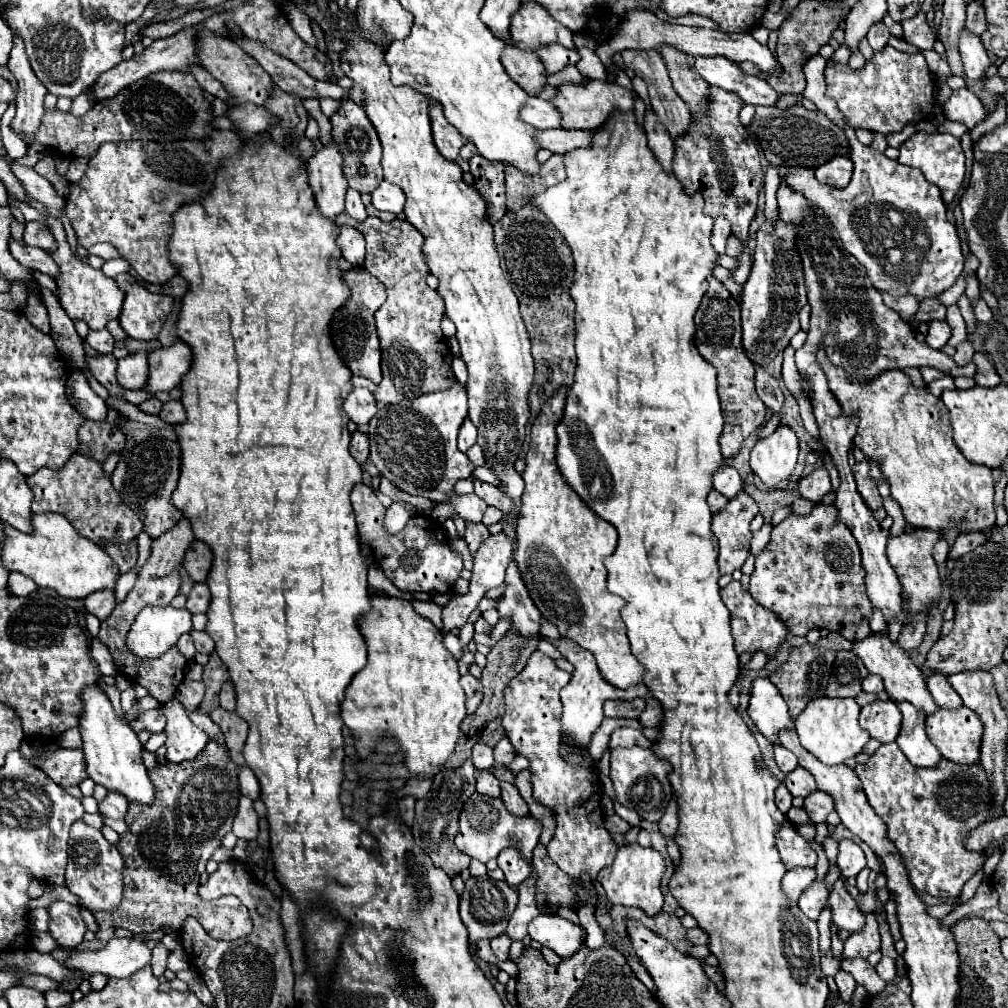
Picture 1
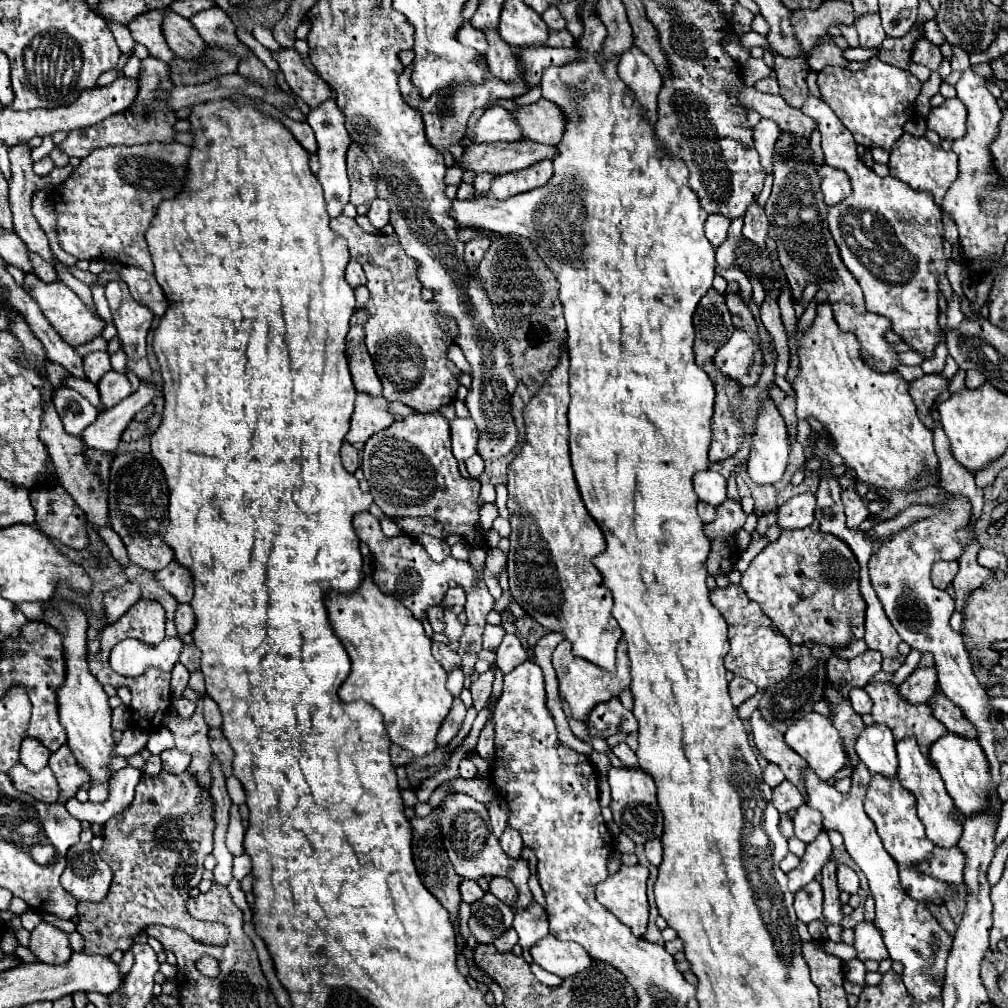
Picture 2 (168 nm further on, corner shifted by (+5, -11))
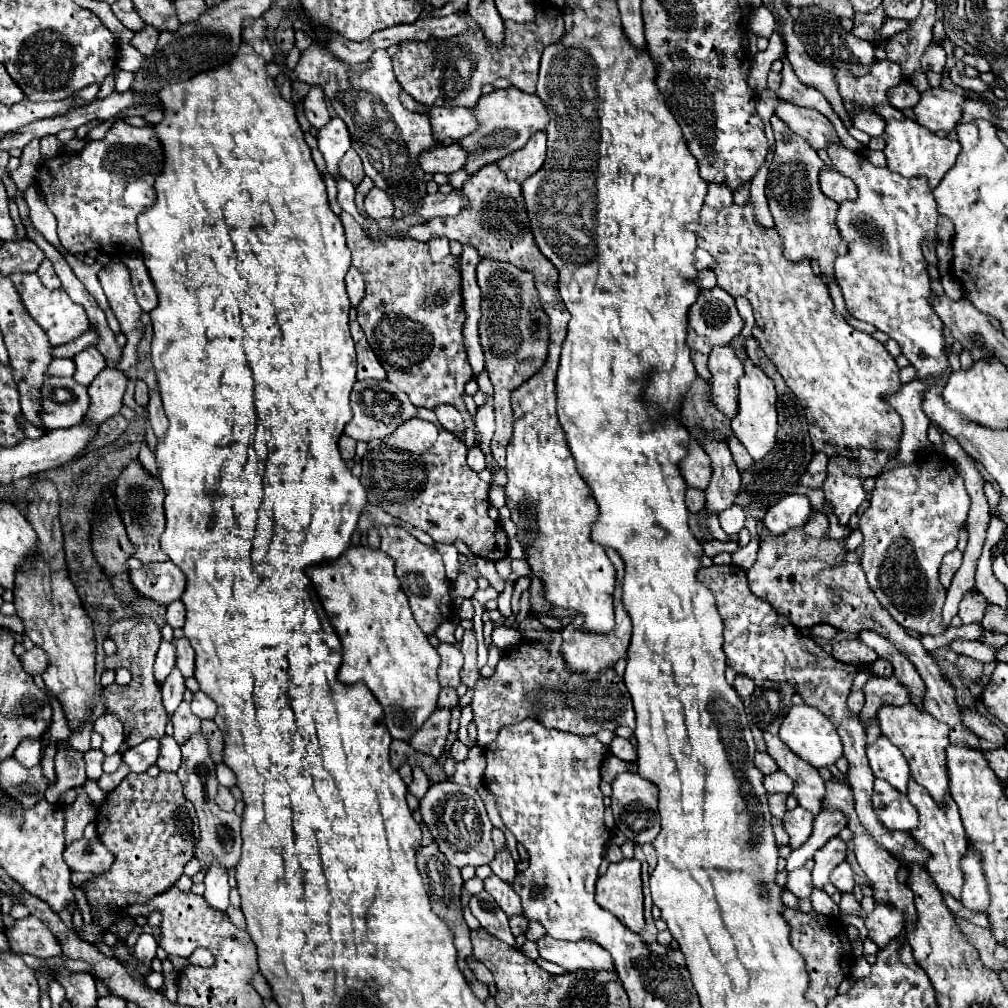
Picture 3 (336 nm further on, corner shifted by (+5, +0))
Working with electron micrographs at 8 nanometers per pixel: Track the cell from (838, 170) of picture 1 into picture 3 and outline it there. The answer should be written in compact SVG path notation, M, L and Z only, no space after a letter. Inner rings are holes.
M824 167L820 173L820 189L826 197L834 199L836 203L854 201L856 193L858 193L856 185L848 177L844 177L836 169L828 169L828 167Z

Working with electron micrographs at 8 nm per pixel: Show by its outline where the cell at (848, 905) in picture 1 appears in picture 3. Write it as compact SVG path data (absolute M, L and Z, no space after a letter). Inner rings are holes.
M832 837L824 847L820 847L814 855L814 869L812 869L812 883L814 887L822 889L830 881L830 873L846 859L846 843L840 837Z

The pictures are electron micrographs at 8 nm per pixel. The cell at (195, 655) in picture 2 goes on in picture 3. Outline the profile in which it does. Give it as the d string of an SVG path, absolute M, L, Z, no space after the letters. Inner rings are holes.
M186 637L174 639L172 645L176 647L176 669L184 677L192 677L194 675L194 651L192 651L192 645L188 643Z

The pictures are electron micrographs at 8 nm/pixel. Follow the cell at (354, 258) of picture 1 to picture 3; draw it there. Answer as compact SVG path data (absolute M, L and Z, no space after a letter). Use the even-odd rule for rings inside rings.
M350 267L348 275L346 275L346 293L350 297L352 307L358 307L360 301L364 299L364 279L362 279L360 271L356 271L354 267Z

